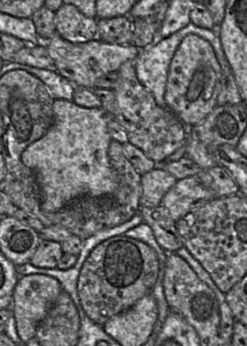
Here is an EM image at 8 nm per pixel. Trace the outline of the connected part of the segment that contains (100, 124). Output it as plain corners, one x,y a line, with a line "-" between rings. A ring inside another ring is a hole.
54,99
51,127
21,155
23,164
35,173
43,211
57,212
78,197
100,197
117,189
119,177
108,156
110,117
101,107
85,108
72,100

